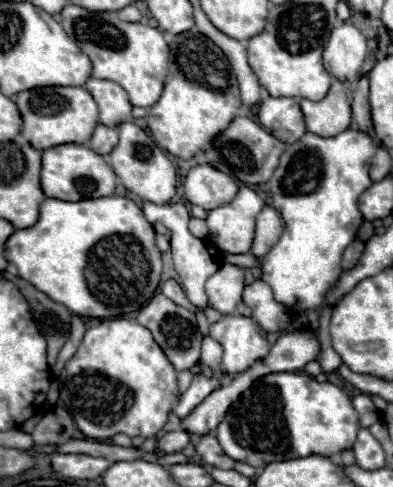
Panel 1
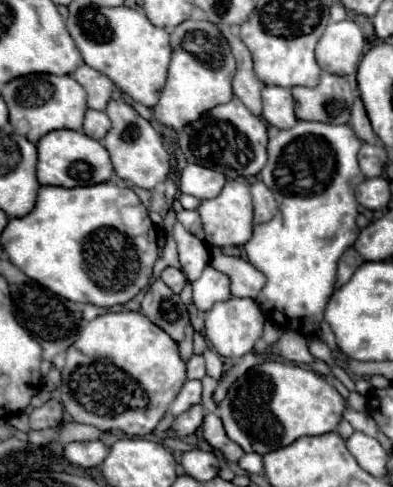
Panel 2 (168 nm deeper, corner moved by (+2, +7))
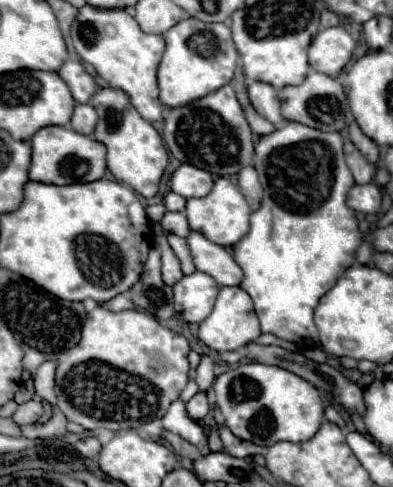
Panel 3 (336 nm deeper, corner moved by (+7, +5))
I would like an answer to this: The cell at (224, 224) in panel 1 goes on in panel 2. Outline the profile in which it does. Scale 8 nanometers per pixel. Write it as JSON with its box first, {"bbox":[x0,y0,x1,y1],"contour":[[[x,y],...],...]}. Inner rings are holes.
{"bbox":[199,179,253,245],"contour":[[[229,179],[221,191],[219,197],[215,199],[207,199],[201,201],[199,205],[199,215],[203,221],[203,229],[205,229],[205,241],[209,245],[245,245],[251,239],[253,233],[253,199],[249,193],[249,183],[245,179]]]}

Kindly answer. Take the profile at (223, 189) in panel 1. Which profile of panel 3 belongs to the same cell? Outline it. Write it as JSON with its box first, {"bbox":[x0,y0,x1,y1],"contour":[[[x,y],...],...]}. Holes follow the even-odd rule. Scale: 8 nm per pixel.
{"bbox":[170,163,214,199],"contour":[[[188,163],[180,165],[172,179],[170,179],[170,189],[186,199],[190,197],[204,197],[210,193],[214,181],[208,175],[208,171],[200,171],[198,167],[192,167]]]}

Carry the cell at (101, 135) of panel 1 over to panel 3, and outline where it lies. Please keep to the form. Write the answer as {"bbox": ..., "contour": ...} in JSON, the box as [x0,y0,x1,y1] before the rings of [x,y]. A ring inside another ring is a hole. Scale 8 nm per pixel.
{"bbox":[70,105,98,135],"contour":[[[76,105],[74,115],[70,119],[70,127],[82,135],[92,135],[98,123],[98,115],[92,105]]]}

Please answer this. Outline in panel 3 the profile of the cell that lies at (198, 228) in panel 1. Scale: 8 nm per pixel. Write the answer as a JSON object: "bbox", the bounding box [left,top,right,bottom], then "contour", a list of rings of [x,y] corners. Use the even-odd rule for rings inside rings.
{"bbox":[160,213,190,237],"contour":[[[166,213],[160,221],[162,225],[162,231],[166,233],[174,233],[178,237],[186,237],[188,231],[190,231],[190,225],[188,225],[188,219],[184,213]]]}

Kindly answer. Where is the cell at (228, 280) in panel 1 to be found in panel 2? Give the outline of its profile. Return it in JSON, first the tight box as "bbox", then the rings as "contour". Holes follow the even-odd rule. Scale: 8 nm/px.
{"bbox":[193,265,231,311],"contour":[[[207,265],[203,275],[193,283],[193,303],[197,305],[197,309],[209,311],[215,303],[229,301],[229,297],[231,297],[229,277]]]}

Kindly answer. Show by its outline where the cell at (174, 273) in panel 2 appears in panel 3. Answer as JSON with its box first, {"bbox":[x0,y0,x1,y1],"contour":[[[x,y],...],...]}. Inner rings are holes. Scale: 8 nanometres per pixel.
{"bbox":[154,225,184,287],"contour":[[[154,225],[154,231],[156,231],[156,245],[158,245],[160,251],[162,251],[162,279],[164,279],[166,285],[172,287],[176,281],[182,279],[184,273],[182,273],[180,261],[176,259],[174,251],[170,249],[170,245],[168,245],[168,241],[166,241],[166,237],[164,237],[162,229],[160,229],[160,225]]]}

